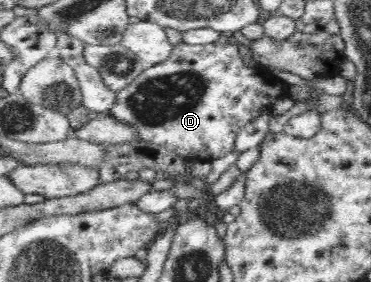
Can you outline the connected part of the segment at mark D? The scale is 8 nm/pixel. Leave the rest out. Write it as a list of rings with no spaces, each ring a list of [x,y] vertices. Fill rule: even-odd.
[[[234,40],[198,45],[182,42],[173,45],[167,61],[147,68],[130,85],[120,89],[109,115],[134,126],[142,141],[163,145],[188,161],[211,162],[234,152],[240,129],[260,114],[270,114],[272,105],[288,94],[288,88],[288,84],[268,70],[246,66]]]

